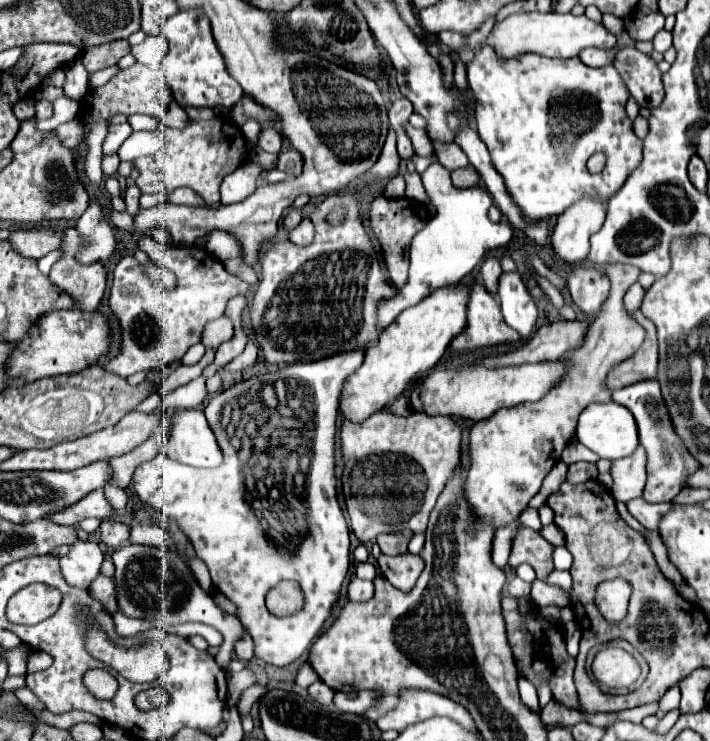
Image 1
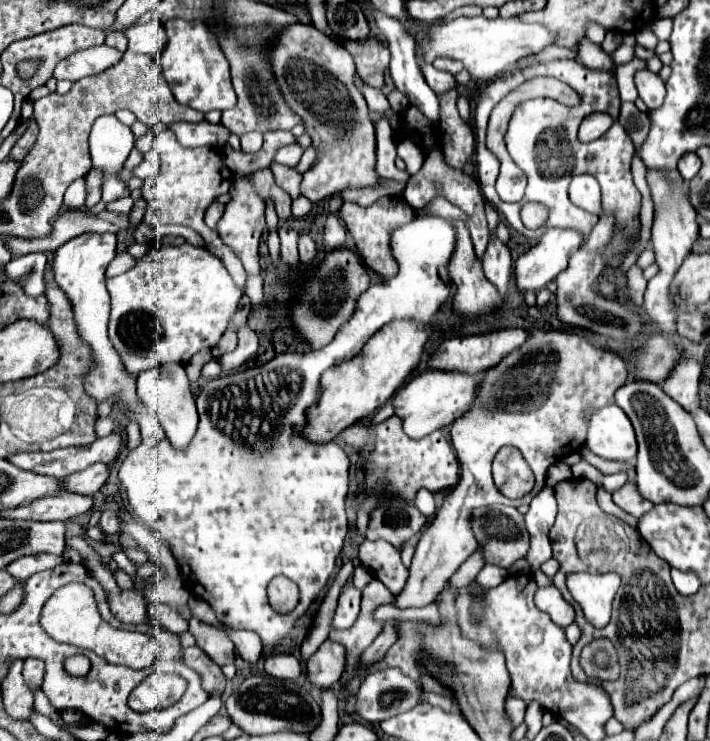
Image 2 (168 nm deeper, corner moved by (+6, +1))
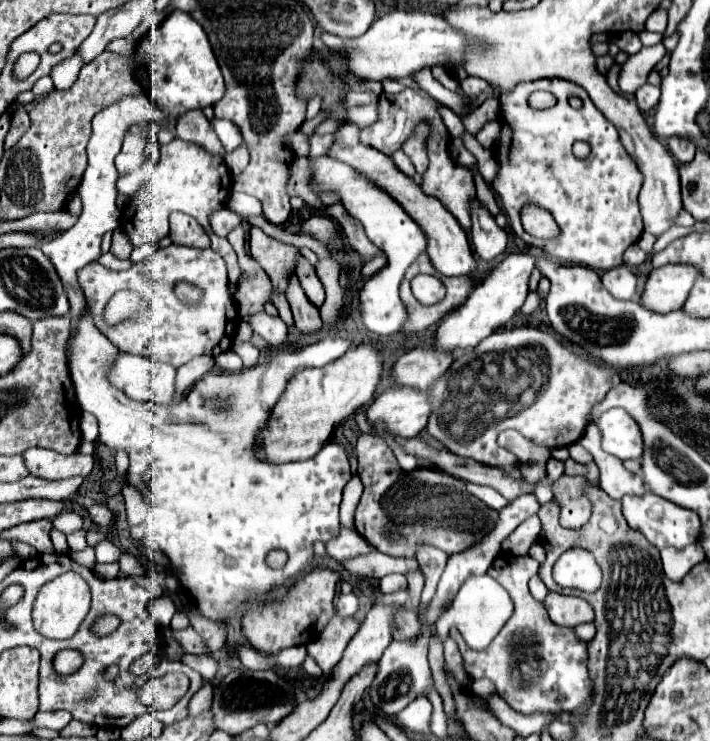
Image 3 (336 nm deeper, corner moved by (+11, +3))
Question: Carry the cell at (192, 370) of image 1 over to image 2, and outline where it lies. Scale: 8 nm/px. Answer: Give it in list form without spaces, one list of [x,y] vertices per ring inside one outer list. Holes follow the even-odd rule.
[[[130,420],[130,422],[128,422],[126,434],[128,434],[128,450],[136,448],[136,446],[140,444],[140,426],[138,426],[136,420]]]

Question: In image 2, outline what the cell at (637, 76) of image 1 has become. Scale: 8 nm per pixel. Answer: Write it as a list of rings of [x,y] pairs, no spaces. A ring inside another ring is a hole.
[[[640,70],[634,76],[634,82],[636,82],[638,94],[644,100],[644,104],[648,106],[648,110],[662,106],[664,96],[666,96],[666,88],[664,88],[664,82],[658,74],[654,74],[650,70]]]

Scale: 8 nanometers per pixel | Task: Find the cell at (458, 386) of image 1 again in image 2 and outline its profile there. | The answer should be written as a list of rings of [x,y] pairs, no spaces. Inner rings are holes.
[[[426,370],[404,384],[392,398],[396,408],[396,416],[404,422],[404,432],[410,438],[424,438],[434,430],[450,426],[454,418],[460,418],[466,410],[472,408],[478,398],[480,378],[462,372],[446,372],[446,370]]]

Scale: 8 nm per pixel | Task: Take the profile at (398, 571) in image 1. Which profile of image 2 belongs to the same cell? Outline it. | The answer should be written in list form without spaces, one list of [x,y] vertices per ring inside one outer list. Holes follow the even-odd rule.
[[[364,540],[360,544],[360,562],[374,572],[374,576],[386,584],[392,594],[400,594],[402,586],[406,586],[408,568],[402,564],[400,550],[390,546],[384,540],[370,542]]]

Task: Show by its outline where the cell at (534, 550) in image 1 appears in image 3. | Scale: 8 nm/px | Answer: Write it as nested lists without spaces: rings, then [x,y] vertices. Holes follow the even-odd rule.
[[[361,434],[359,440],[357,440],[355,450],[357,450],[357,458],[359,458],[359,476],[361,476],[363,486],[365,486],[361,502],[359,502],[357,512],[355,512],[355,530],[365,540],[369,540],[369,544],[373,544],[375,550],[385,552],[389,556],[413,558],[415,548],[419,544],[431,544],[431,546],[437,546],[437,548],[445,550],[447,554],[455,554],[455,552],[463,552],[465,548],[473,546],[477,540],[481,540],[485,534],[489,534],[489,530],[493,530],[495,520],[499,516],[497,510],[491,510],[479,498],[465,492],[465,482],[463,480],[457,480],[453,476],[445,476],[445,472],[433,472],[433,470],[427,470],[427,468],[415,468],[411,472],[405,472],[397,464],[397,458],[393,456],[391,448],[379,436]],[[383,526],[393,528],[403,538],[399,542],[385,540],[381,536]]]

